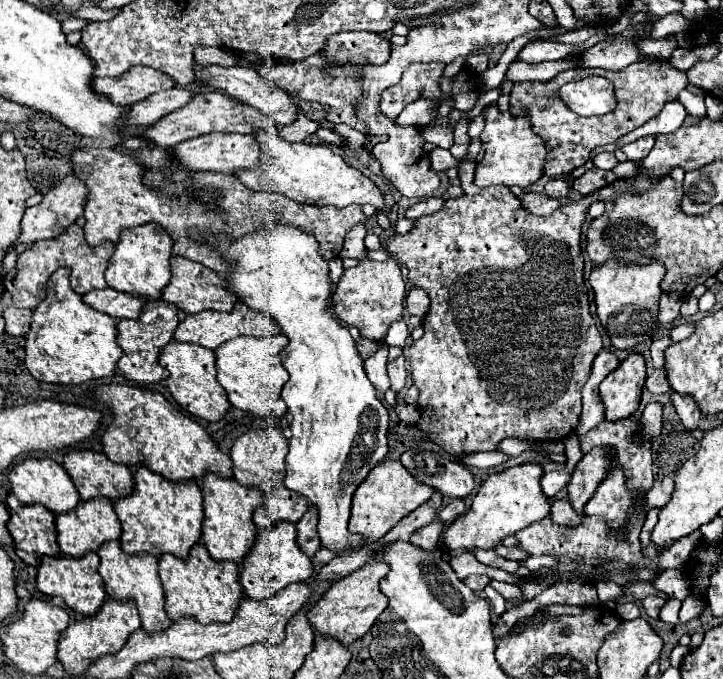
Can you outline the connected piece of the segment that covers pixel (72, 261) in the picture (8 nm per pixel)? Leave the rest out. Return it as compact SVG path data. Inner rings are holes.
M74 223L60 237L54 237L54 239L48 239L48 241L36 241L30 249L26 249L22 255L18 255L16 269L10 271L2 279L2 283L4 283L6 291L12 293L12 303L16 307L34 309L40 303L40 299L46 297L46 281L58 267L70 267L72 269L72 275L70 275L72 289L76 289L76 293L80 293L80 295L88 293L90 289L106 287L104 271L108 267L108 259L110 259L112 253L114 253L114 243L112 241L104 241L96 247L90 247L84 239L82 227L78 227Z

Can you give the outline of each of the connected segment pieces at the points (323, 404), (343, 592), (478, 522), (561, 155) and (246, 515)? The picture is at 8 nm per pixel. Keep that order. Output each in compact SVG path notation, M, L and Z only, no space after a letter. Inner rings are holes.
M270 225L270 227L262 227L262 229L256 229L256 231L250 231L242 237L230 237L230 233L222 233L222 231L200 231L198 227L192 227L188 229L188 237L192 241L198 241L198 243L206 243L212 247L212 251L222 259L222 263L228 265L228 275L224 277L226 281L226 289L230 293L234 293L242 303L246 303L250 309L256 309L256 311L266 311L270 313L282 333L290 339L290 343L282 349L280 357L282 357L282 365L284 369L290 373L290 379L288 383L284 385L282 389L282 399L286 401L288 405L288 413L292 415L292 423L290 423L290 431L292 431L292 437L288 441L288 455L286 455L286 477L284 477L284 485L304 497L308 497L308 501L312 505L318 507L318 537L322 541L324 547L328 547L330 551L336 551L336 553L342 553L344 549L360 549L362 547L362 537L360 535L352 535L348 533L348 522L350 518L350 510L352 506L352 495L356 491L356 487L368 477L368 473L386 457L388 453L388 423L390 423L390 417L388 417L388 411L386 407L382 405L382 401L376 397L376 389L374 385L368 381L366 377L366 371L364 371L364 361L360 359L358 351L356 351L356 343L354 339L350 337L350 331L340 323L340 319L336 317L334 313L334 307L332 307L332 281L330 281L330 273L328 273L328 261L320 255L318 251L318 243L314 239L312 233L304 233L300 227L294 227L294 225Z
M370 561L354 573L334 581L324 597L308 611L308 621L312 623L312 627L322 635L330 635L342 641L344 645L350 645L352 641L368 633L378 615L388 607L388 597L378 587L380 579L388 573L388 569L388 563L384 561Z
M524 463L514 465L510 469L504 469L502 473L492 473L482 481L482 487L472 499L472 505L468 513L460 515L446 531L444 531L444 543L450 549L494 549L500 545L500 541L540 519L546 517L544 513L544 501L548 497L544 495L540 487L542 477L542 465L540 463Z
M638 61L628 65L622 71L604 71L604 69L568 69L554 77L554 81L538 83L538 81L526 81L526 83L514 83L510 93L510 111L514 115L520 115L524 111L532 117L532 131L542 137L546 143L546 161L544 161L544 173L548 177L560 177L570 175L576 167L582 167L588 161L588 155L594 147L616 143L622 135L634 131L636 127L644 125L648 119L656 117L662 107L670 101L678 99L678 93L686 89L688 79L686 73L680 69L674 69L668 61ZM590 75L600 75L612 81L616 91L616 109L612 113L600 115L600 117L580 117L568 109L564 101L554 91L556 87L562 87L570 81L580 81ZM552 95L552 101L550 101Z
M210 471L202 477L202 493L204 493L204 517L206 517L202 523L202 541L208 553L220 561L236 563L244 559L256 537L256 525L252 521L252 513L262 503L264 493L256 487L246 487L238 483L234 477L220 477Z

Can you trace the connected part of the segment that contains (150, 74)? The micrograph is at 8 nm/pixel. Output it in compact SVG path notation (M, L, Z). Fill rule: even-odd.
M132 67L118 77L102 77L94 81L98 93L106 93L112 103L138 103L162 89L176 87L172 77L166 77L152 67Z

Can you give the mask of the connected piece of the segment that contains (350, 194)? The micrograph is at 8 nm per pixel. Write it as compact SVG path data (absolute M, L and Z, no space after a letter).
M276 125L258 129L256 131L258 141L264 149L264 163L260 169L248 169L240 171L238 179L254 191L272 191L282 193L286 197L292 197L300 203L310 205L334 205L338 209L344 209L352 203L358 205L374 205L376 209L384 207L384 195L382 191L358 169L350 167L338 153L334 153L324 143L288 143L278 137Z

